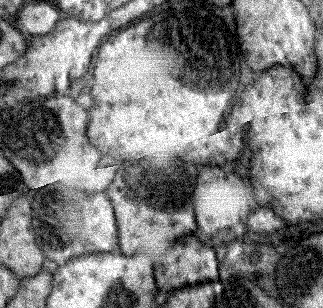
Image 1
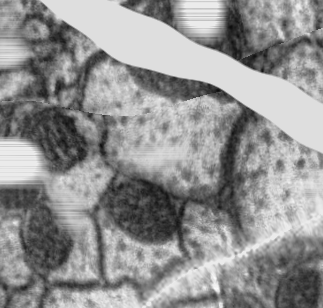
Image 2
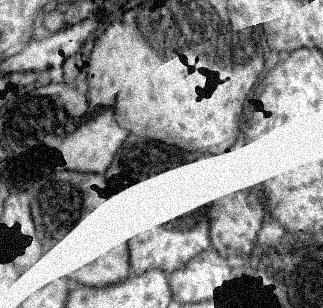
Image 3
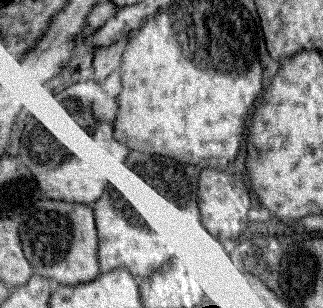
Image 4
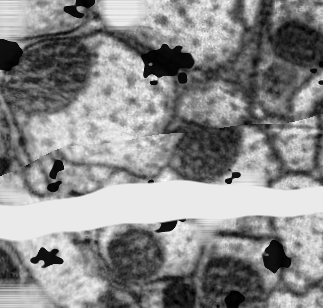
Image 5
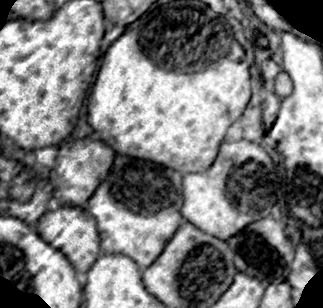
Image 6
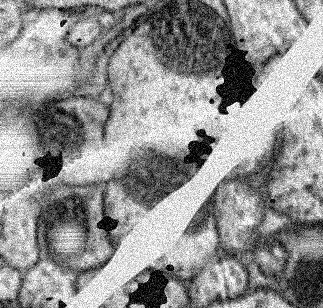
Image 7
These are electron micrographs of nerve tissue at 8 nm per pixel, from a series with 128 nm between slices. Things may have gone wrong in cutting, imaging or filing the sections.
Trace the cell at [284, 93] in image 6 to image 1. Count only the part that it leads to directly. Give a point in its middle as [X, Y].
[39, 17]

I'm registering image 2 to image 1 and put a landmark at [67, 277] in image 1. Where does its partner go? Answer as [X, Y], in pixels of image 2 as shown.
[54, 294]

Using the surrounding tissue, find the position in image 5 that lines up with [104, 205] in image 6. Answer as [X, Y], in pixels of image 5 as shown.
[249, 135]

